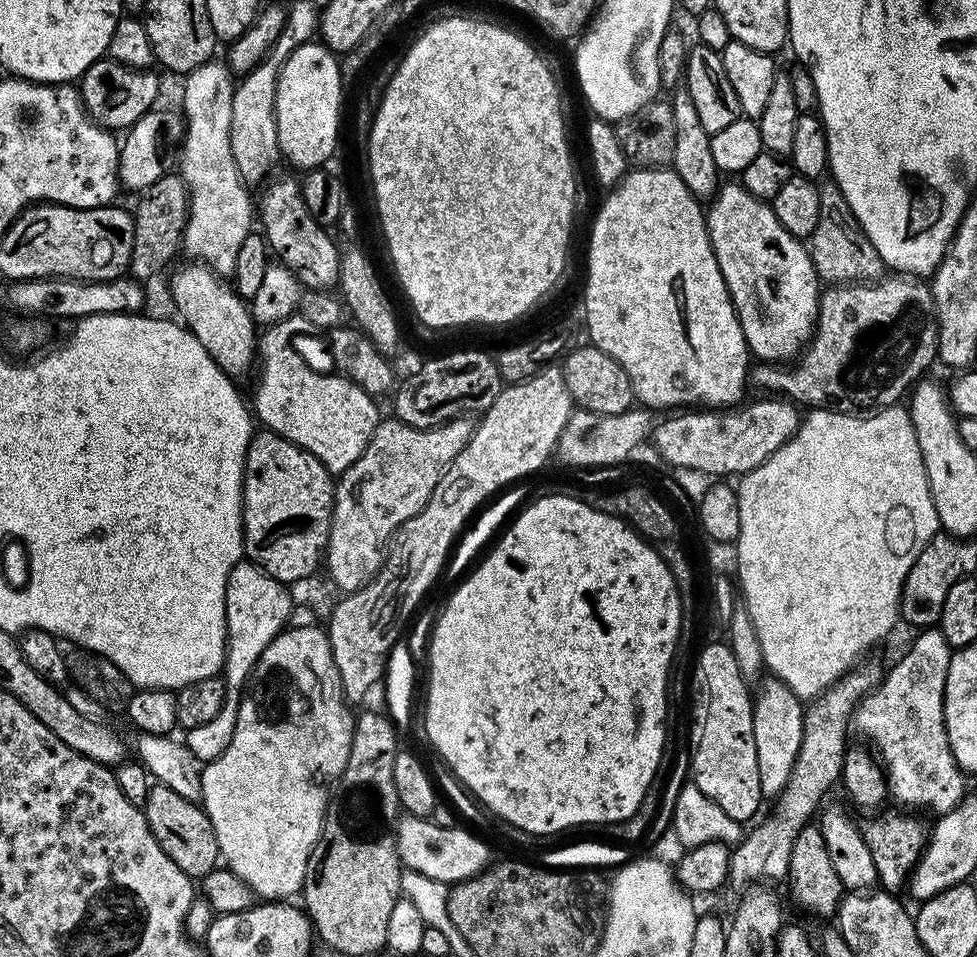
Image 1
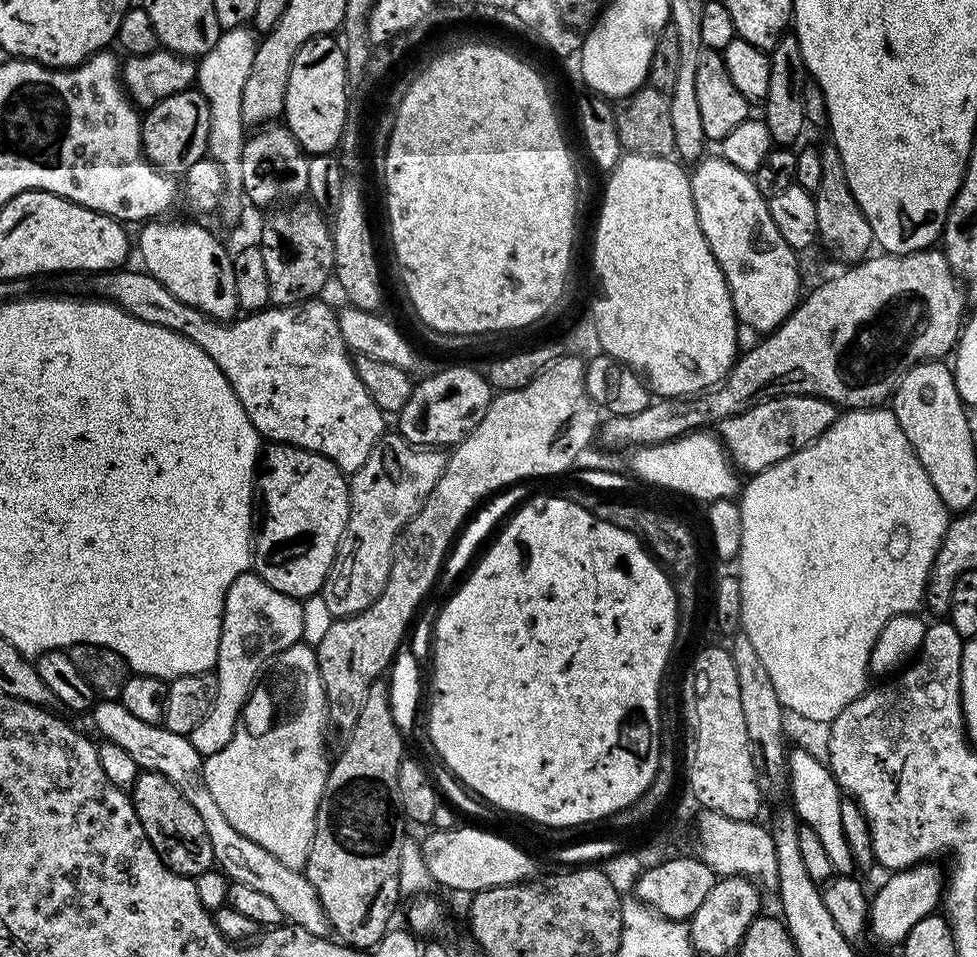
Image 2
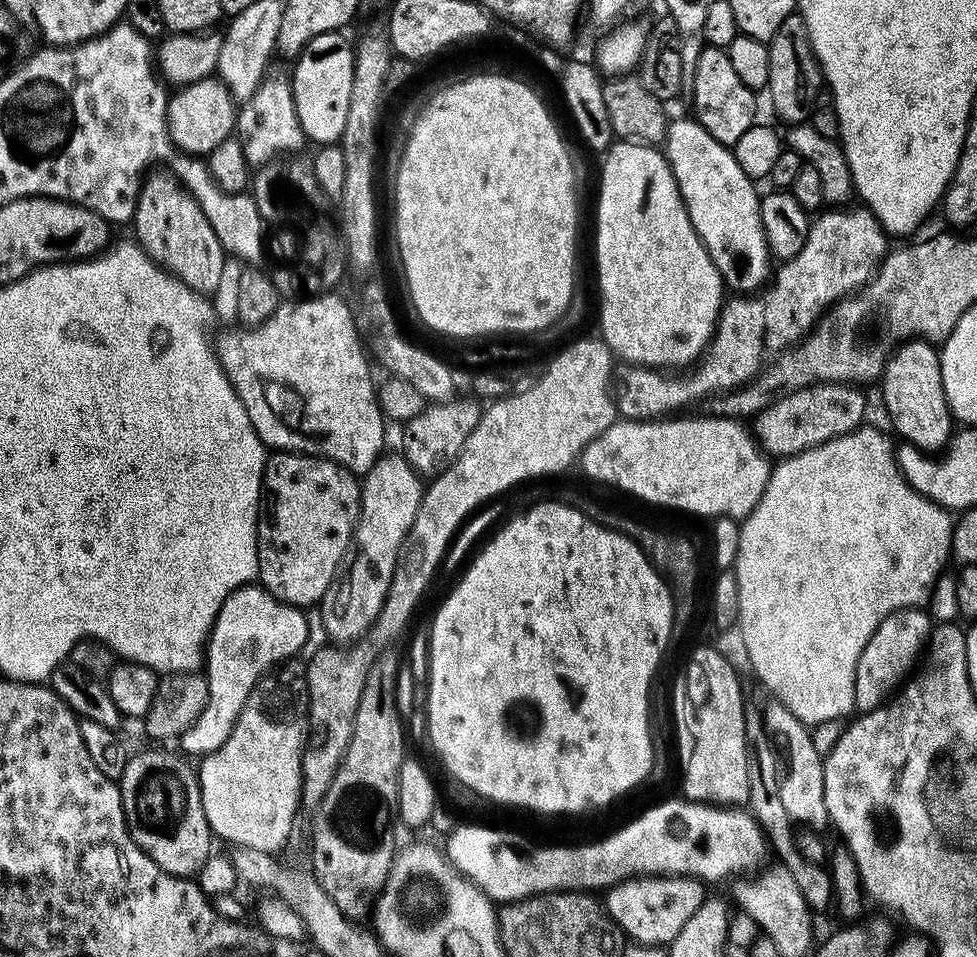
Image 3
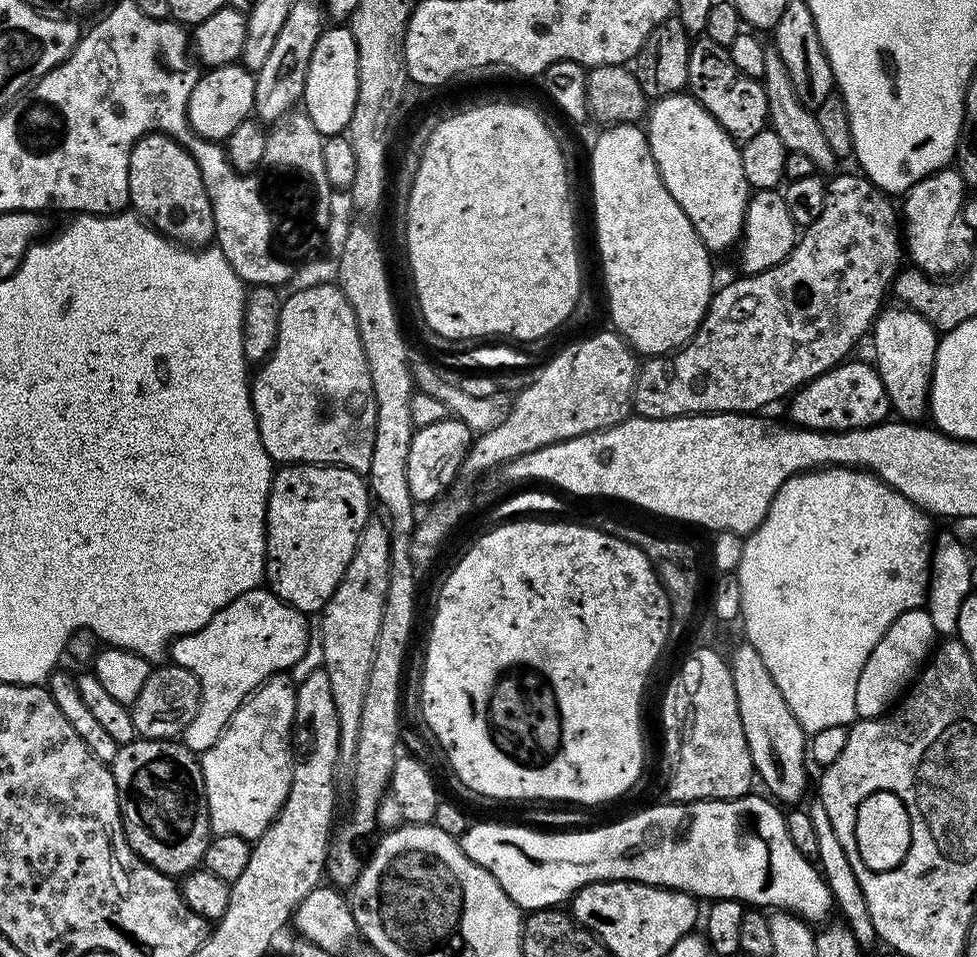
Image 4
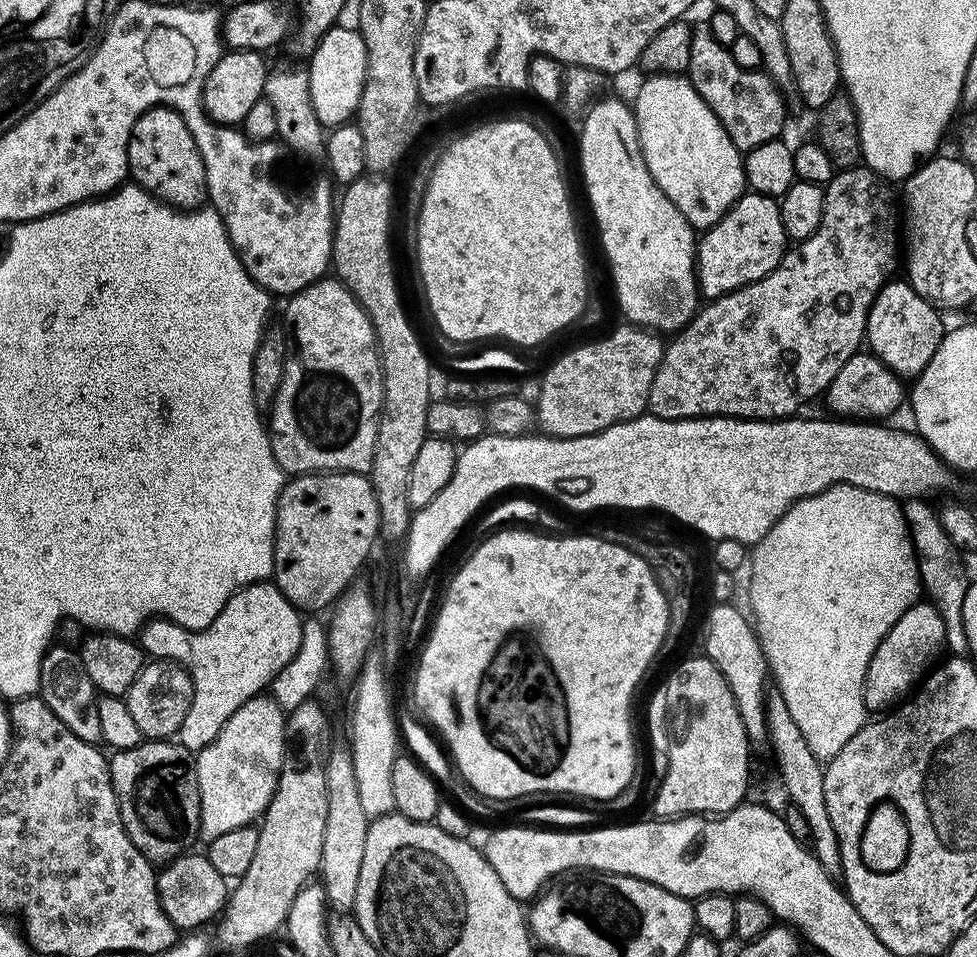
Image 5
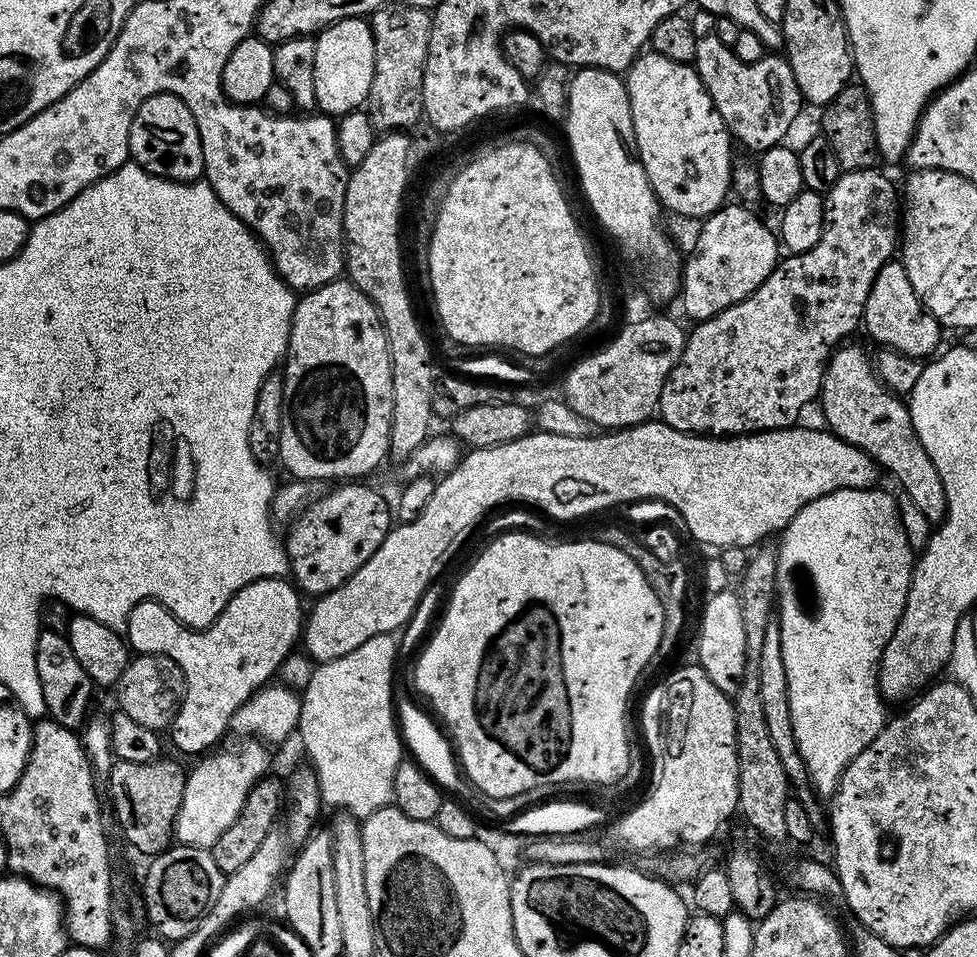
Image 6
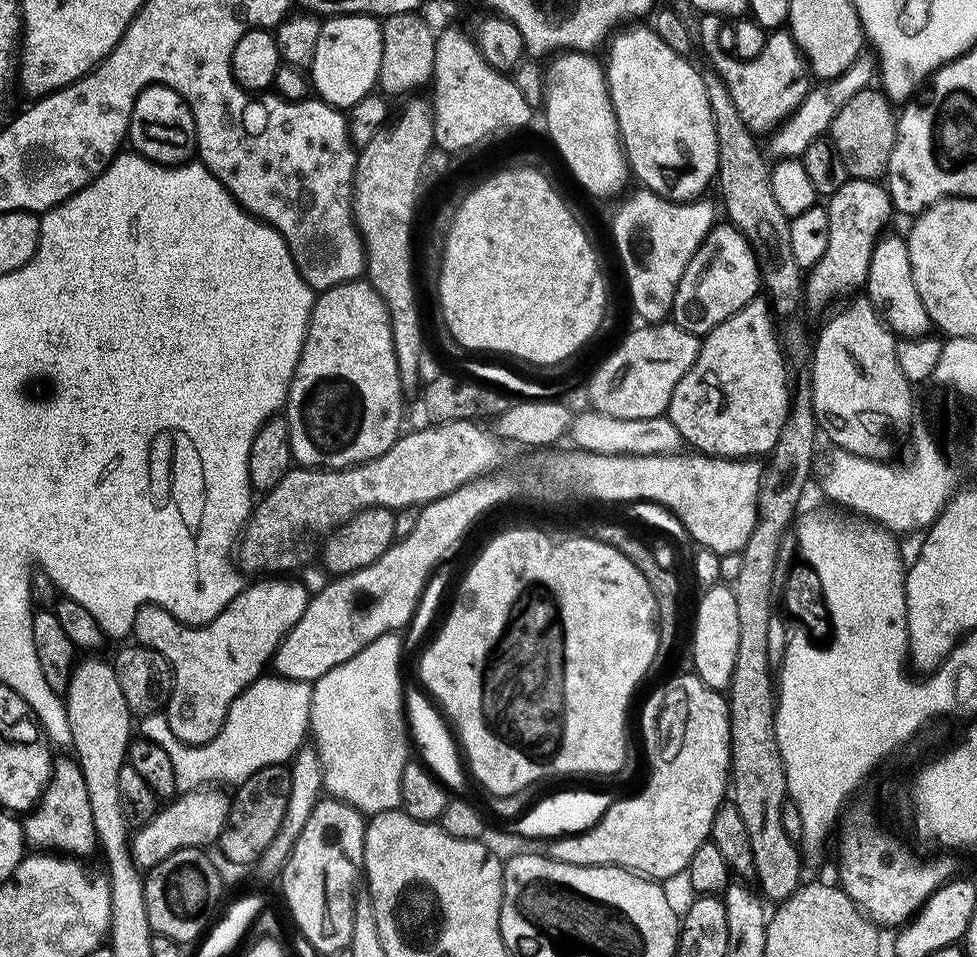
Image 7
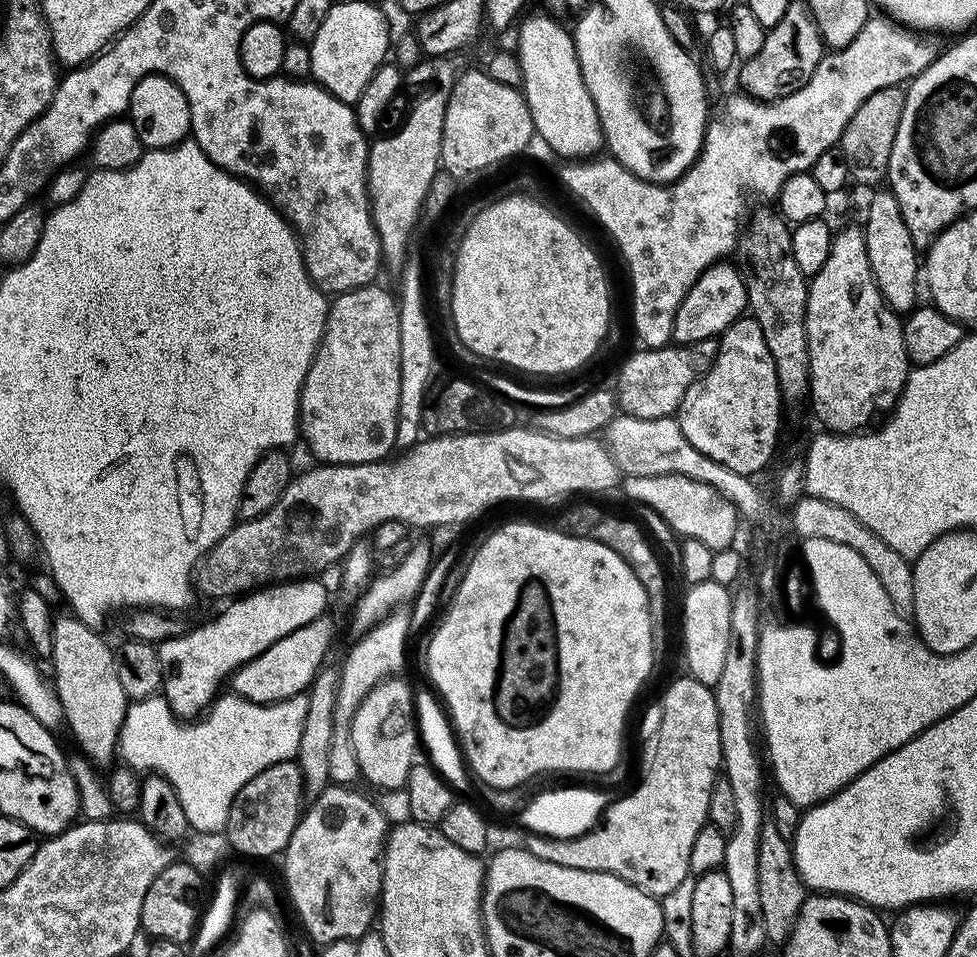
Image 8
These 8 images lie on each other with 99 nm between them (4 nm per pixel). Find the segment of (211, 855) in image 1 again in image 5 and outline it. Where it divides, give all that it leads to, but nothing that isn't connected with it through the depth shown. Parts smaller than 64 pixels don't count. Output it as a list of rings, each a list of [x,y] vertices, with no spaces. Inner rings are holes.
[[[175,739],[149,740],[132,749],[113,751],[108,762],[108,773],[112,776],[114,794],[118,802],[120,817],[130,842],[145,858],[153,862],[171,862],[189,851],[188,848],[200,835],[200,795],[194,753],[184,748]]]

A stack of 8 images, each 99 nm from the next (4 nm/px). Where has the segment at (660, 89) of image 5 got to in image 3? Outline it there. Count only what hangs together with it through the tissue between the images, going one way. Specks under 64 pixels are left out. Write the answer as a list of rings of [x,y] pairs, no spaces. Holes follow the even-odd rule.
[[[688,118],[688,120],[673,119],[669,123],[666,155],[690,222],[698,238],[704,243],[704,248],[710,254],[714,266],[723,276],[725,285],[736,294],[752,294],[763,288],[770,279],[774,260],[769,253],[768,239],[762,226],[757,185],[744,173],[742,166],[738,166],[735,151],[729,145],[720,144],[714,138],[710,138],[710,134],[695,118]]]

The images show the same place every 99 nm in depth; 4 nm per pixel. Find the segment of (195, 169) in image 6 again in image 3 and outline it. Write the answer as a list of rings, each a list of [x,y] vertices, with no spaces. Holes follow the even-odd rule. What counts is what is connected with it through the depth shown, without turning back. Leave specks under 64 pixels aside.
[[[152,170],[143,177],[136,199],[136,212],[130,221],[136,227],[135,243],[139,244],[155,264],[167,268],[172,275],[195,292],[213,294],[224,280],[226,253],[214,234],[214,226],[206,222],[202,206],[167,170]]]

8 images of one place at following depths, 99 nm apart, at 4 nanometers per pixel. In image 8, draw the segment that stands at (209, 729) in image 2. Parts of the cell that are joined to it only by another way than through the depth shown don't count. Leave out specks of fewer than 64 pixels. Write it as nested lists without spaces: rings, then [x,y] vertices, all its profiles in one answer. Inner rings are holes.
[[[301,578],[285,580],[279,584],[270,584],[257,588],[239,598],[233,599],[229,608],[224,608],[213,620],[205,624],[189,627],[181,636],[164,640],[158,646],[160,661],[164,667],[164,687],[162,696],[168,700],[175,714],[181,718],[196,718],[212,704],[220,683],[227,681],[233,672],[243,664],[248,664],[258,654],[262,654],[278,638],[286,638],[294,630],[314,622],[325,615],[328,604],[328,588],[320,578]]]

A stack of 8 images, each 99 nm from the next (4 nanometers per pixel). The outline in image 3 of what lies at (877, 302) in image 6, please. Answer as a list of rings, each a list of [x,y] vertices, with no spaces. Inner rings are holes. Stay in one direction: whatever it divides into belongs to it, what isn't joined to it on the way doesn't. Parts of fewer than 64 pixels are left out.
[[[915,339],[901,343],[888,357],[878,387],[884,408],[888,411],[888,420],[892,423],[891,431],[897,437],[900,435],[901,441],[929,454],[939,453],[948,447],[954,435],[954,417],[942,386],[940,354],[929,341]]]

